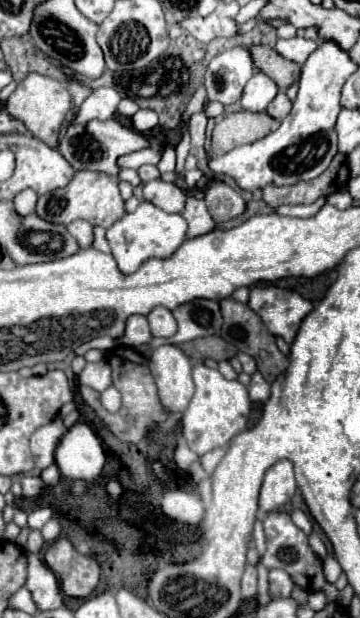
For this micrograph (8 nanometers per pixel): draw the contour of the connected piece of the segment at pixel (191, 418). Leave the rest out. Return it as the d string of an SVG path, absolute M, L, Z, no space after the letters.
M198 362L192 368L192 376L196 394L182 416L182 436L186 438L188 446L202 456L214 448L228 446L228 442L246 428L250 416L250 398L246 386L242 386L238 380L226 380L218 370L208 368L204 362Z

